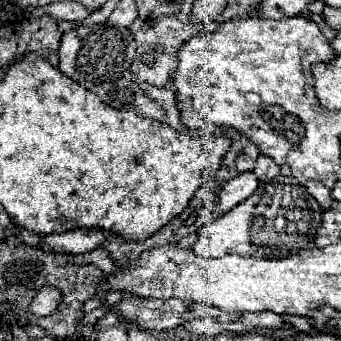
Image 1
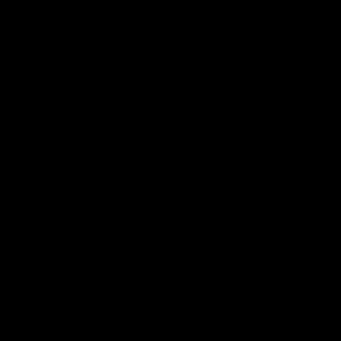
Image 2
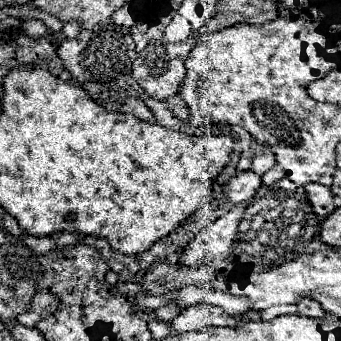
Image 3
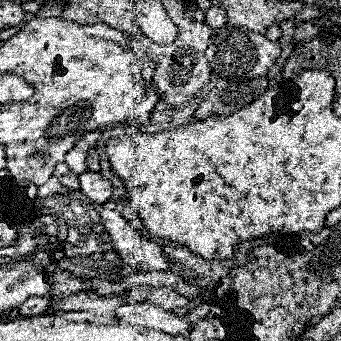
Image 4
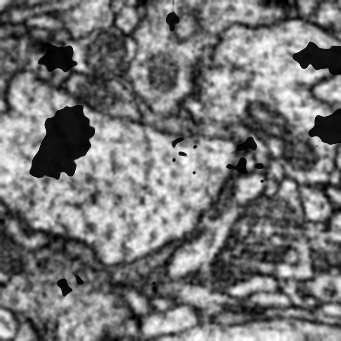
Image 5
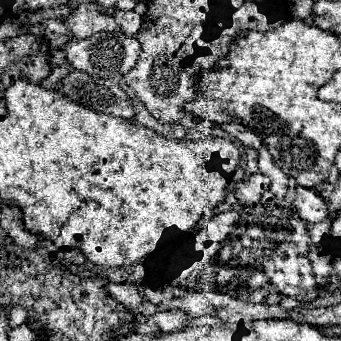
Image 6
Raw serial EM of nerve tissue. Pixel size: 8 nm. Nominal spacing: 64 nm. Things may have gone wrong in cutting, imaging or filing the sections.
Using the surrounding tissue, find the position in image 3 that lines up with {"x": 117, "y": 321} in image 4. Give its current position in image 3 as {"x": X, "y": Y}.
{"x": 223, "y": 321}

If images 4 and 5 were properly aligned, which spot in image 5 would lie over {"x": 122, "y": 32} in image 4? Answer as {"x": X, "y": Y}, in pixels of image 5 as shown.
{"x": 218, "y": 32}

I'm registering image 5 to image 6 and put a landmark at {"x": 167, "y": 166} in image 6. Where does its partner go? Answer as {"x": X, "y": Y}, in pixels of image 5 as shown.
{"x": 167, "y": 166}

